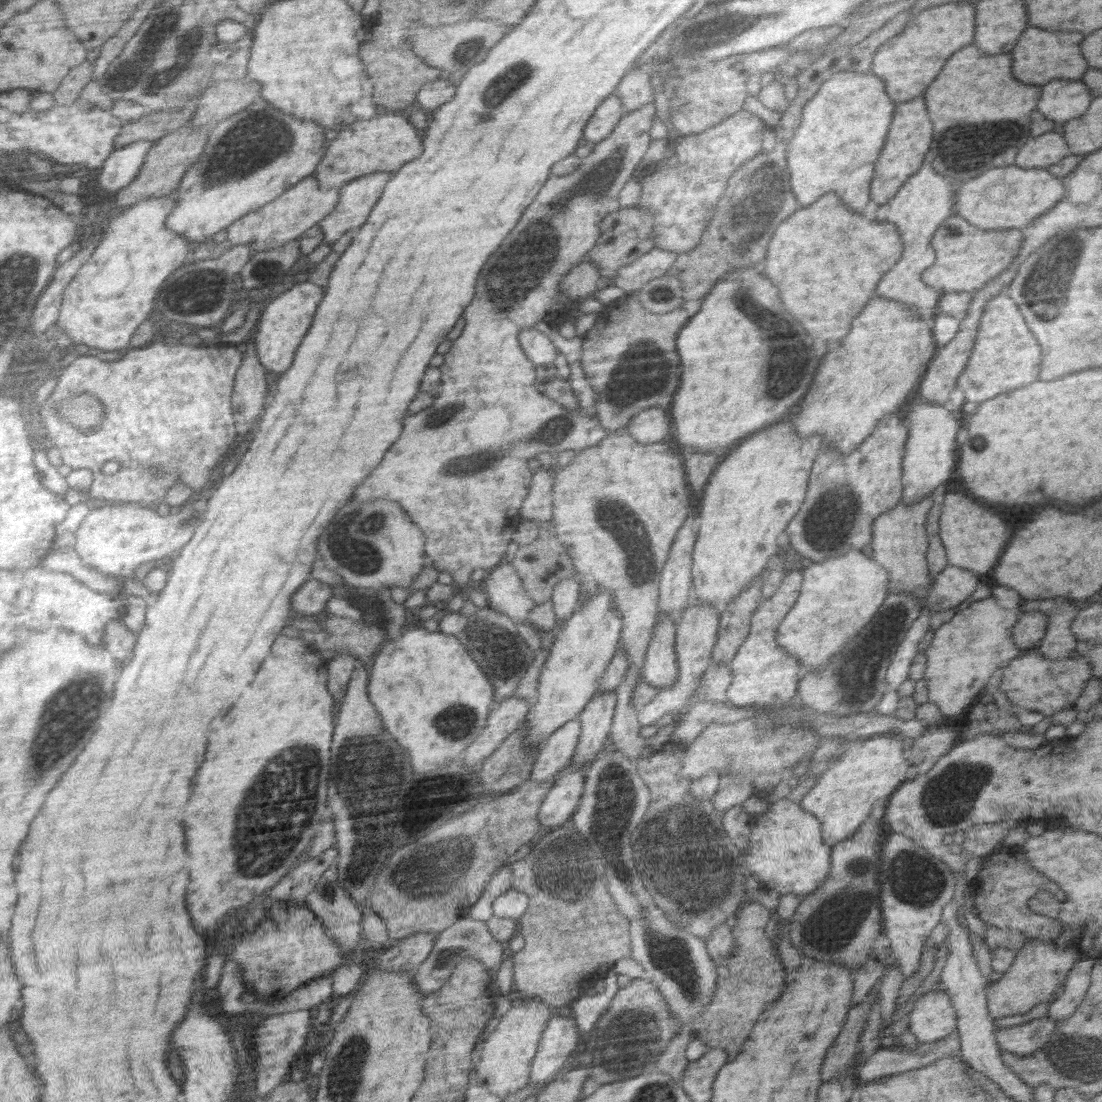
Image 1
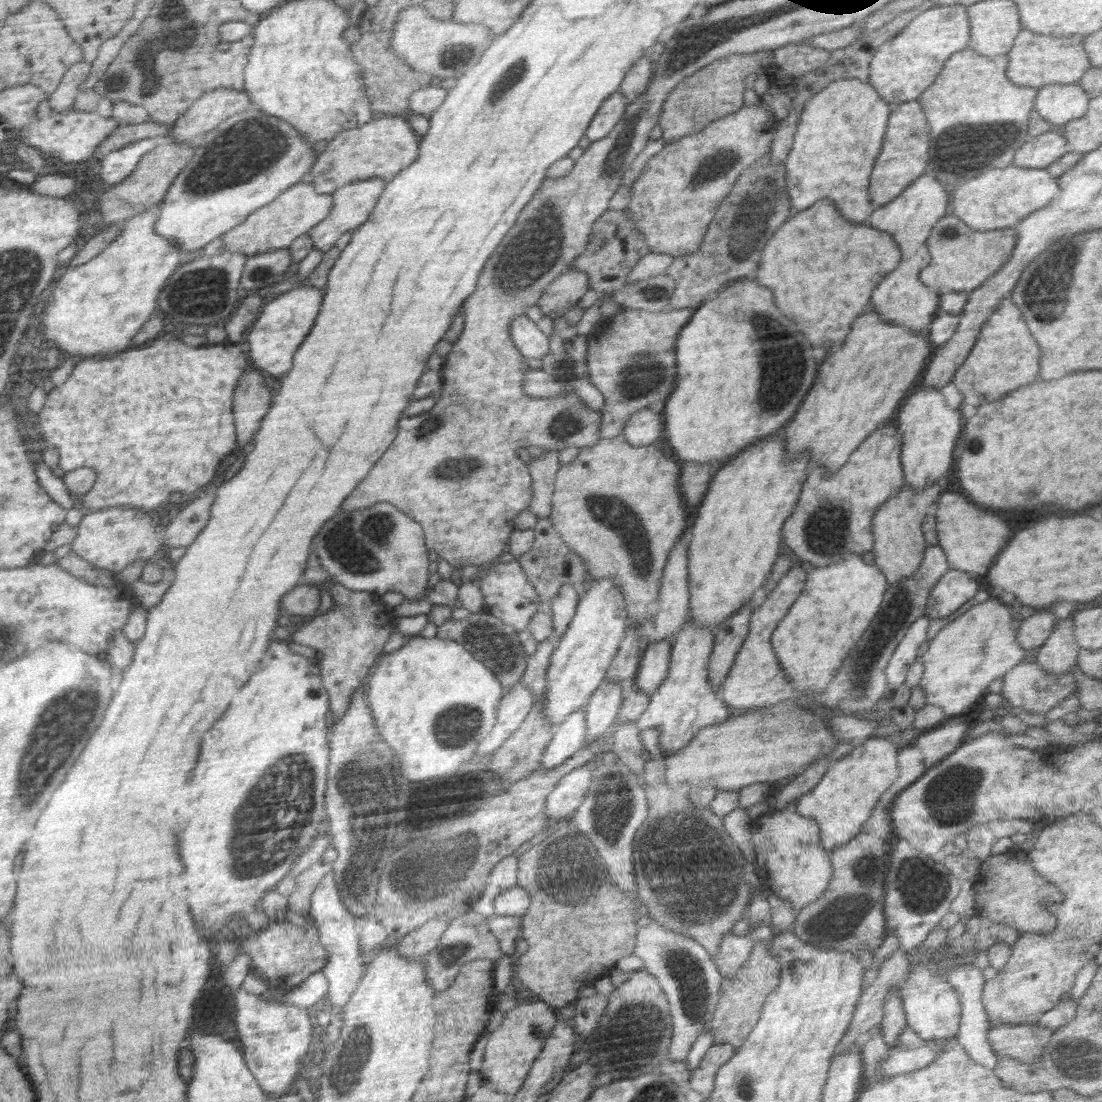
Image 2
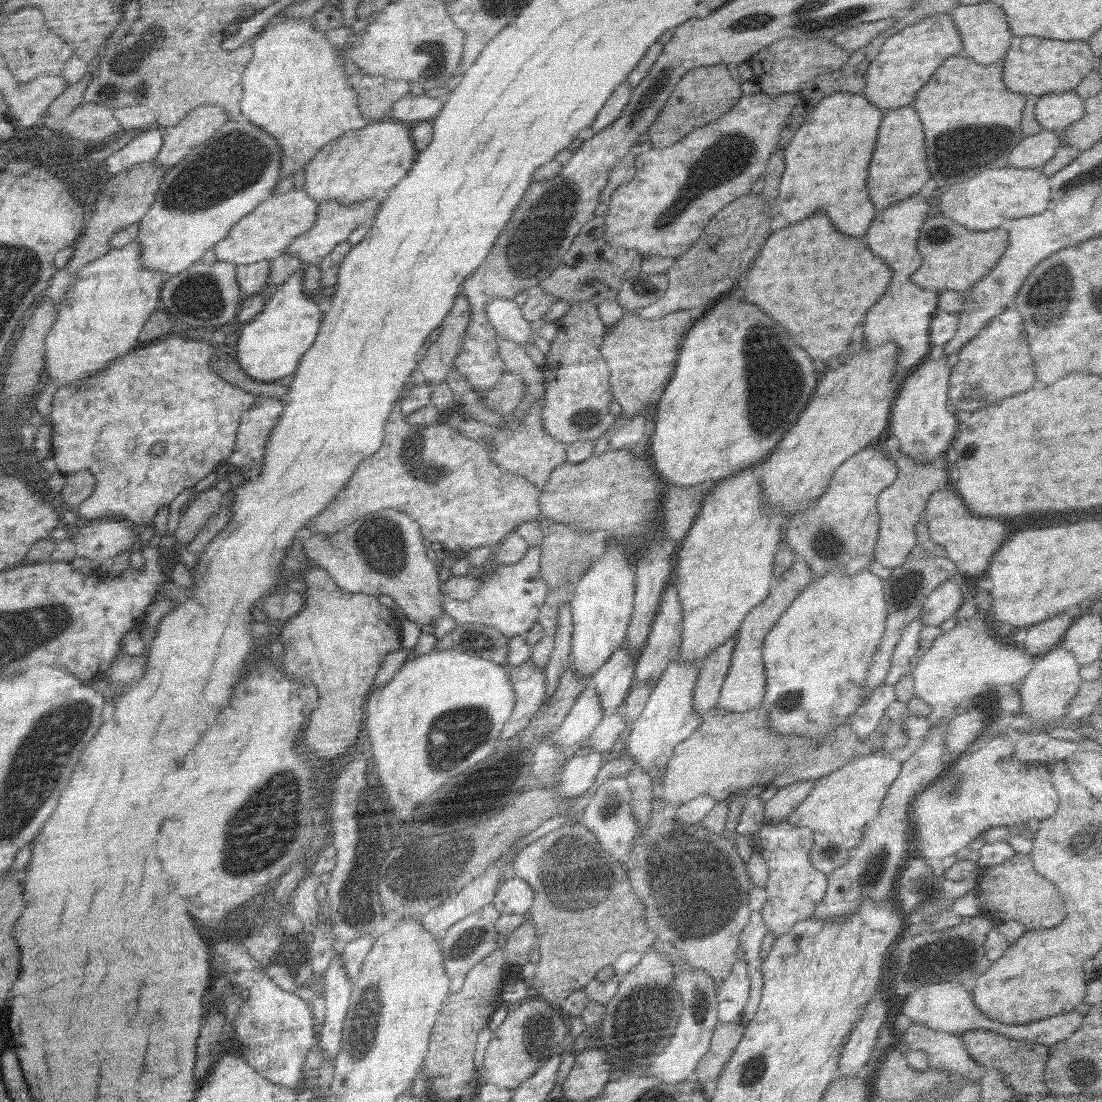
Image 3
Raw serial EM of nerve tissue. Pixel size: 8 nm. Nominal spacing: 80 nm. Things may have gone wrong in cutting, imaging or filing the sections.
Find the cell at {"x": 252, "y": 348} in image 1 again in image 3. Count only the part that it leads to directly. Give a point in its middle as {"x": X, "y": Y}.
{"x": 252, "y": 442}

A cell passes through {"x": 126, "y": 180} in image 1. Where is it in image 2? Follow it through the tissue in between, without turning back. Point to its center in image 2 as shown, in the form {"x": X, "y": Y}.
{"x": 117, "y": 167}

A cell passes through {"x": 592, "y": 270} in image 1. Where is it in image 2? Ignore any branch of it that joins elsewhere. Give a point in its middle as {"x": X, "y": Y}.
{"x": 557, "y": 299}

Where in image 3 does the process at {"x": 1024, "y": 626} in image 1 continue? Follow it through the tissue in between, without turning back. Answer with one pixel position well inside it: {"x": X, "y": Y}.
{"x": 1041, "y": 638}

